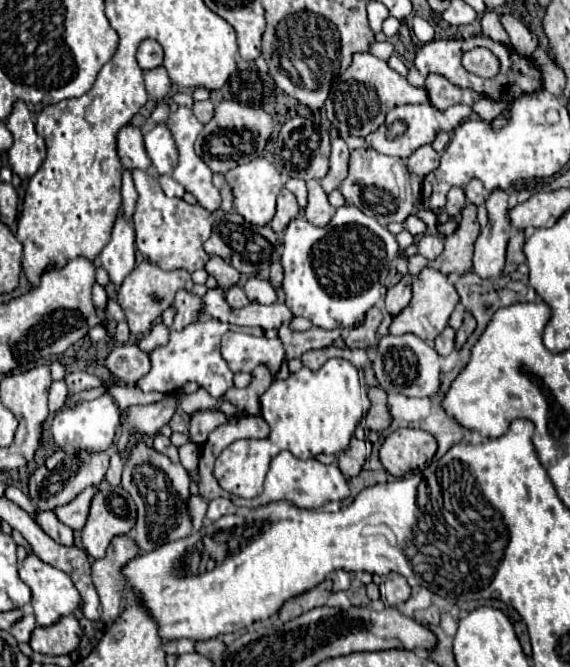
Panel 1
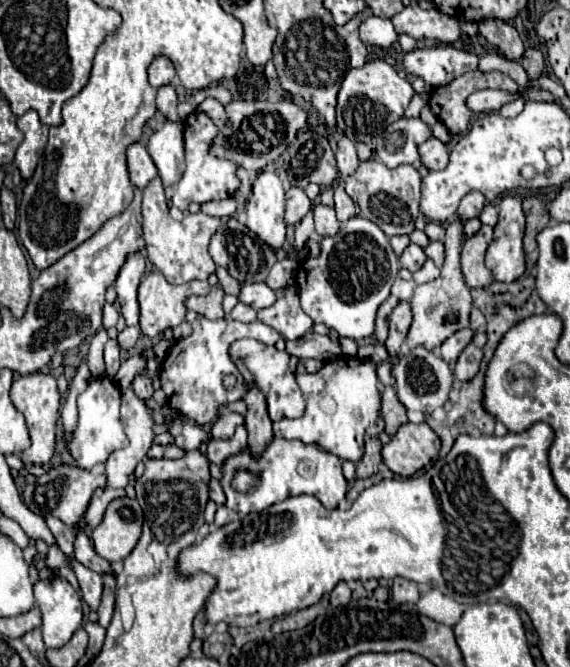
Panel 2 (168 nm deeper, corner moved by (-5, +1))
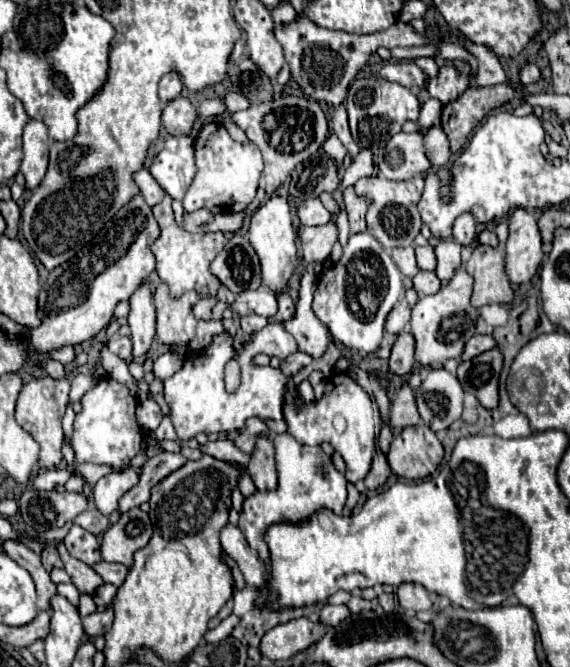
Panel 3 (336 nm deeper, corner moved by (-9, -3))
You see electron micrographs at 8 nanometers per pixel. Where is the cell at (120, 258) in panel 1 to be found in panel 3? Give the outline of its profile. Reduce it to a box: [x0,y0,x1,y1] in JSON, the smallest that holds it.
[128,282,156,358]

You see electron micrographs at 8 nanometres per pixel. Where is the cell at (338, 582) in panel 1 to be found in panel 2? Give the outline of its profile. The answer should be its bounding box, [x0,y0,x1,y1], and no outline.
[330,582,352,606]

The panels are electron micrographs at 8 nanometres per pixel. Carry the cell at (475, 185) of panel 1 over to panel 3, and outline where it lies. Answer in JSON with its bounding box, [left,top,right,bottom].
[452,216,476,246]

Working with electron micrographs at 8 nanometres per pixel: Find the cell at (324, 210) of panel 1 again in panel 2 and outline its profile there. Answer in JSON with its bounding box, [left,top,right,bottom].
[314,204,340,236]

